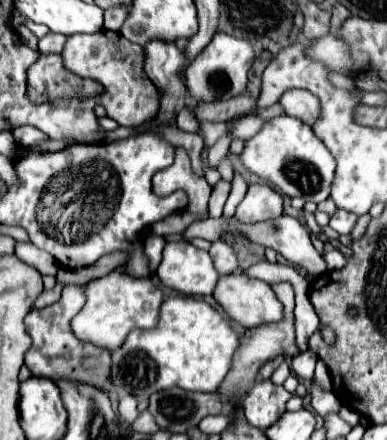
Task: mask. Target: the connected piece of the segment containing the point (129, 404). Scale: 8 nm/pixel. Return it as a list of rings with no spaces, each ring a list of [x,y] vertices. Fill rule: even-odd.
[[[123,396],[119,400],[119,412],[123,414],[123,418],[127,422],[133,422],[135,416],[137,416],[137,408],[135,406],[137,406],[137,398],[135,396]]]

